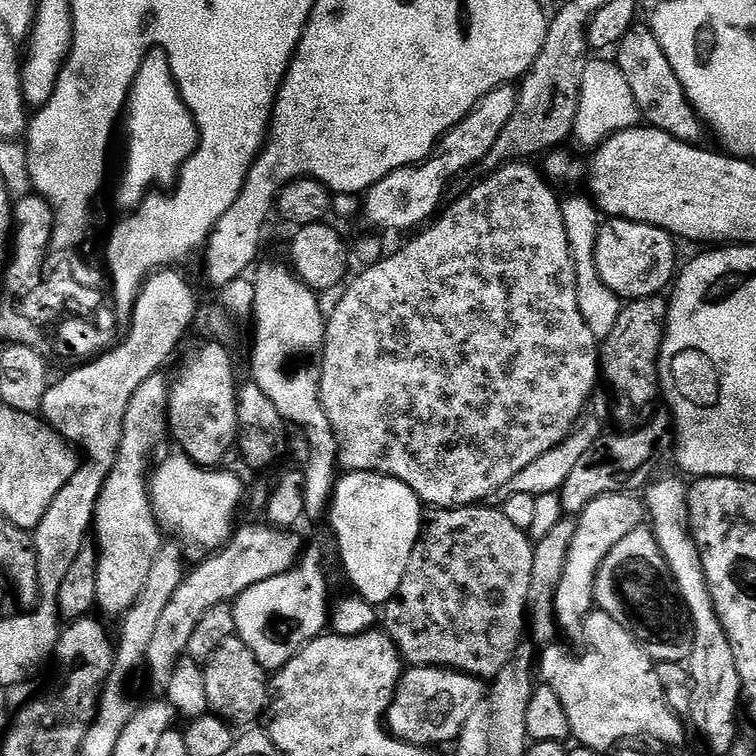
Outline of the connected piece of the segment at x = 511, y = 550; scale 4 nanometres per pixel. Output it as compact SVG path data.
M469 506L466 508L432 508L423 517L420 525L420 537L410 554L410 566L406 566L406 574L402 574L402 586L394 594L394 598L387 601L382 608L382 628L389 638L396 644L401 657L409 665L422 668L453 668L471 676L479 676L485 682L491 682L510 662L510 658L520 647L526 634L526 617L528 615L528 599L530 598L530 574L534 570L534 544L529 533L518 530L510 518L499 507Z

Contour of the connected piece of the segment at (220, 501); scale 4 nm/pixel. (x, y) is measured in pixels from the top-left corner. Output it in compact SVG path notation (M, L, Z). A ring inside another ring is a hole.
M183 454L168 456L160 465L153 467L150 472L150 491L152 494L152 506L156 510L156 515L165 525L176 528L179 543L183 545L189 553L202 552L201 554L211 554L224 547L232 537L234 525L237 523L236 511L240 508L240 503L245 503L246 488L244 484L232 472L220 472L224 470L213 470L210 468L200 468L190 457Z

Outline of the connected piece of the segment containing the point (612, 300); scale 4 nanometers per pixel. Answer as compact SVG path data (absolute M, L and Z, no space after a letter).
M587 195L584 196L565 199L560 209L562 222L566 222L566 238L570 242L570 254L574 258L574 270L578 278L578 310L582 310L582 318L596 335L597 341L603 342L610 330L614 330L614 322L618 322L622 301L614 294L614 290L610 290L610 286L606 286L606 282L602 282L598 274L598 266L594 262L594 246L598 242L602 216L595 203Z

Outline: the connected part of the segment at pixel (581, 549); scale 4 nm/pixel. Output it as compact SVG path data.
M631 491L611 492L602 498L596 498L586 510L582 510L576 520L576 533L574 542L570 542L570 558L566 558L566 570L562 570L562 582L558 584L558 594L556 595L556 619L559 627L579 629L588 616L594 611L596 603L596 575L610 550L630 534L630 530L641 527L646 520L646 509L643 499L639 495L631 496Z

